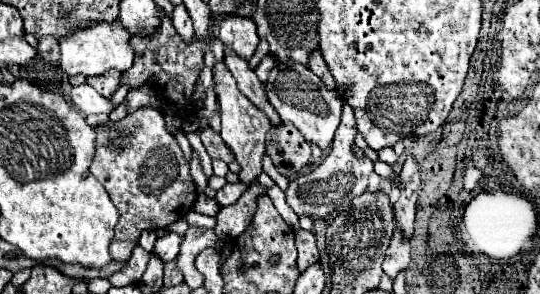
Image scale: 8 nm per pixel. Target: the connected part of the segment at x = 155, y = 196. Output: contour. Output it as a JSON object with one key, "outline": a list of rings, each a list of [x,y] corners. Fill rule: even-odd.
{"outline":[[[141,107],[117,123],[107,121],[97,125],[95,133],[97,143],[91,173],[119,209],[119,223],[109,253],[113,261],[127,261],[141,231],[165,229],[191,211],[197,189],[189,173],[189,163],[177,139],[167,131],[165,115],[159,109]]]}

